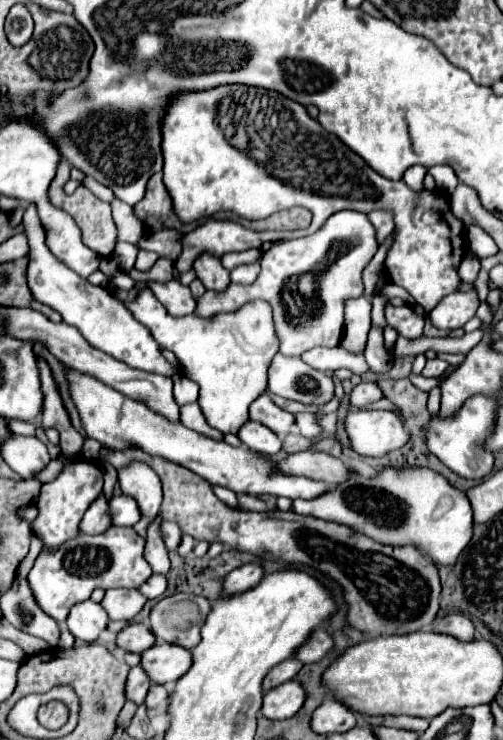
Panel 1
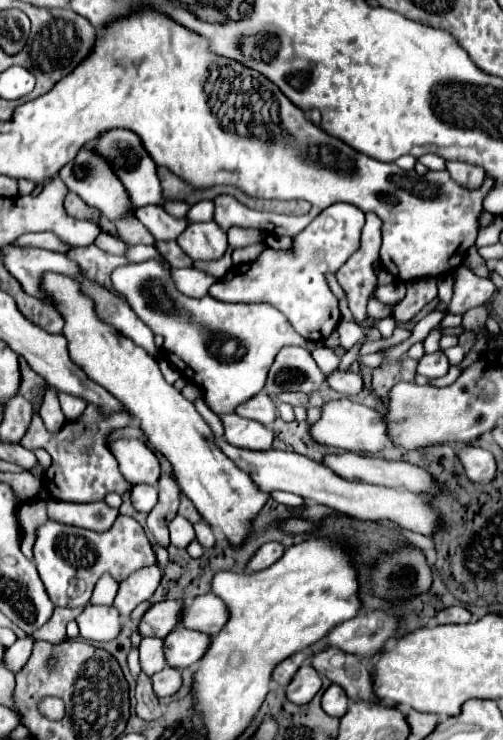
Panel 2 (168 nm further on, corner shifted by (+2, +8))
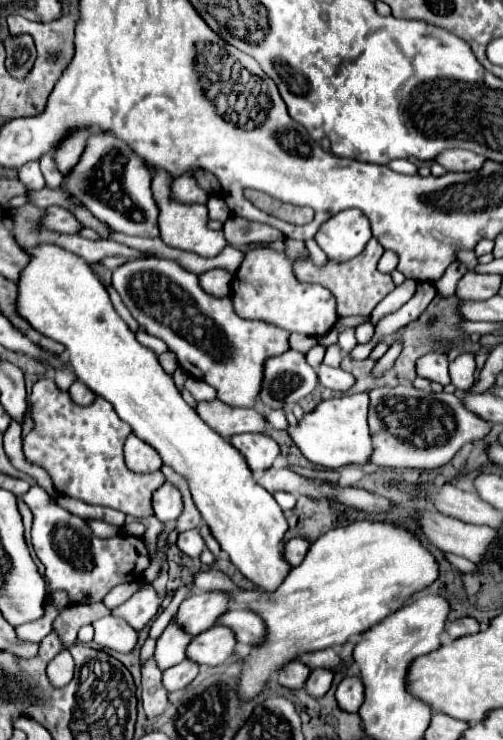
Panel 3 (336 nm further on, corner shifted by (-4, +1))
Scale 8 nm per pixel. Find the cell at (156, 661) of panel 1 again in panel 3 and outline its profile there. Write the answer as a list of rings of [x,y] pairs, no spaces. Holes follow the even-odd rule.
[[[213,625],[209,631],[193,637],[187,657],[199,665],[221,665],[233,657],[235,645],[237,639],[229,627]]]

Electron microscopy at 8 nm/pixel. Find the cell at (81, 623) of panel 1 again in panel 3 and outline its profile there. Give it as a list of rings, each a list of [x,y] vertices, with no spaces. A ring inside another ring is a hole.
[[[107,615],[93,623],[95,627],[95,643],[119,653],[131,653],[137,645],[137,631],[119,617]]]

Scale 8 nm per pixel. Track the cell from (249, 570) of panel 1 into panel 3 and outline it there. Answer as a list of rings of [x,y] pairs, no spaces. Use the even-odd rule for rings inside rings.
[[[295,537],[295,539],[287,541],[287,545],[285,545],[285,559],[289,561],[291,567],[297,567],[305,559],[309,545],[311,543],[305,537]]]

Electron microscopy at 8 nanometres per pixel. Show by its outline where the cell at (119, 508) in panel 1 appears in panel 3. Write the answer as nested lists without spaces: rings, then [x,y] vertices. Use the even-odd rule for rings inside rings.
[[[165,483],[153,493],[153,511],[159,521],[173,523],[181,515],[181,509],[183,509],[183,501],[175,485]]]

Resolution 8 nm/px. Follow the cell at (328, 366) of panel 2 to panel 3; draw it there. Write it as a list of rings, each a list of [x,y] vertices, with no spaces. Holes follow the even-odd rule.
[[[329,345],[327,351],[325,351],[325,359],[323,359],[323,363],[325,363],[325,365],[331,365],[331,367],[339,367],[341,359],[343,359],[343,353],[341,353],[339,345]]]

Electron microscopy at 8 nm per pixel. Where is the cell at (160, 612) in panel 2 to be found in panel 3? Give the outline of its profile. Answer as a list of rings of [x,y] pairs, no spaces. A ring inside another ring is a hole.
[[[205,591],[187,597],[179,611],[177,623],[191,635],[203,633],[217,623],[217,617],[229,609],[231,595],[225,591]]]

